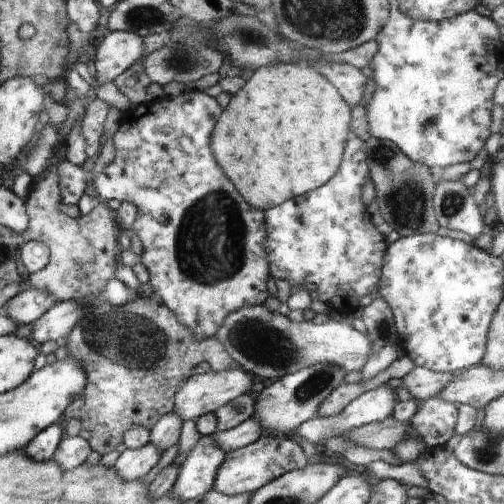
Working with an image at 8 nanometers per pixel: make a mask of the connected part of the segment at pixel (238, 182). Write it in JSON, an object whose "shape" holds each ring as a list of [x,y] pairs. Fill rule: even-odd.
{"shape":[[[272,63],[253,71],[250,80],[231,96],[230,104],[216,122],[211,147],[224,170],[232,180],[240,196],[258,210],[282,204],[290,196],[298,196],[320,188],[338,170],[350,124],[350,108],[338,94],[338,90],[310,65],[298,63]]]}

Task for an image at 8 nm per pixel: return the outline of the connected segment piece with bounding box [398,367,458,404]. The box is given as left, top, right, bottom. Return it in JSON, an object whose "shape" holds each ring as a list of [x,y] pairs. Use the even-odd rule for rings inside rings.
{"shape":[[[414,367],[414,370],[404,376],[398,384],[403,385],[412,398],[421,404],[430,397],[436,397],[438,392],[444,390],[457,374],[458,372],[445,373],[431,371],[424,367]]]}

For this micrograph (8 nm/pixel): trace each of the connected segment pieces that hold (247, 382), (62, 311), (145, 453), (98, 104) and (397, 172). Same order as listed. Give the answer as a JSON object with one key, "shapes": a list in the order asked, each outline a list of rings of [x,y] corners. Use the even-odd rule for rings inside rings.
{"shapes":[[[[233,369],[224,370],[224,372],[211,370],[204,374],[190,375],[175,394],[174,412],[182,422],[196,420],[199,416],[214,413],[224,404],[228,404],[230,400],[246,394],[253,386],[253,379],[254,377],[250,373]]],[[[57,302],[34,322],[32,338],[38,344],[48,340],[63,343],[64,338],[82,318],[82,312],[84,312],[84,306],[78,306],[76,302]]],[[[152,442],[140,450],[122,448],[114,468],[117,468],[122,480],[128,480],[128,482],[140,480],[158,464],[160,457],[160,450]]],[[[100,99],[86,103],[85,115],[82,117],[82,136],[88,141],[86,151],[91,158],[96,159],[101,152],[100,138],[104,135],[104,120],[110,108],[109,104]]],[[[371,136],[365,144],[370,177],[376,190],[375,200],[378,208],[380,208],[382,218],[401,237],[436,233],[440,228],[432,206],[436,181],[432,178],[430,167],[422,164],[422,162],[410,160],[390,140]]]]}

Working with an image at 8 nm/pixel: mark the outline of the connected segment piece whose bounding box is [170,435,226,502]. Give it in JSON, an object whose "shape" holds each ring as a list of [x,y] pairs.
{"shape":[[[215,435],[201,436],[179,466],[170,494],[180,502],[200,501],[214,487],[226,453],[216,444]]]}

